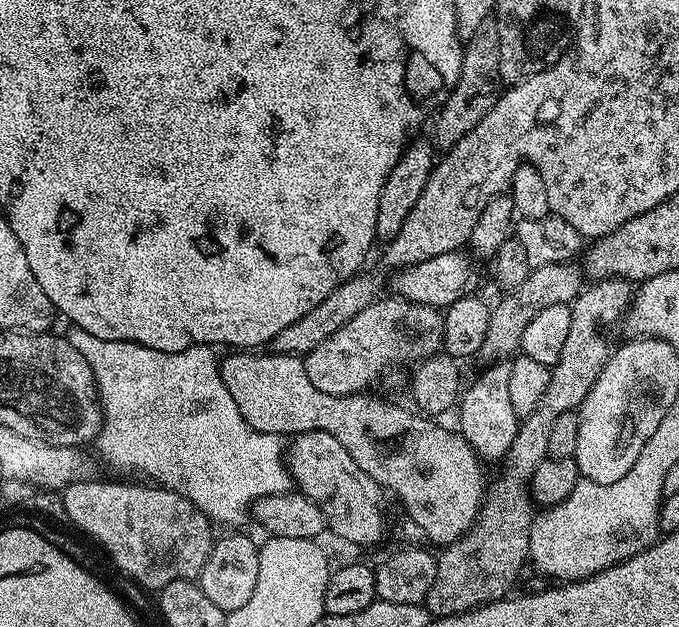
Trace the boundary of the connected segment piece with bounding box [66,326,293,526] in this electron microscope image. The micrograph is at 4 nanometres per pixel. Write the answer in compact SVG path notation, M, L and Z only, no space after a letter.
M75 326L69 327L67 330L69 332L66 332L66 339L74 346L74 350L78 350L78 354L82 354L82 358L86 358L86 362L96 379L96 394L100 401L102 423L100 434L94 441L94 448L100 451L101 458L114 471L137 472L140 475L137 477L143 478L153 485L168 488L171 492L182 494L182 498L189 500L199 512L204 513L209 520L217 525L236 524L232 526L240 526L240 523L244 520L244 512L246 516L246 513L257 500L267 496L281 495L293 487L292 477L288 475L285 441L274 434L262 434L258 430L254 430L245 422L242 414L238 414L238 406L234 406L234 398L230 398L230 390L226 390L226 386L220 377L218 356L212 353L215 351L209 345L195 344L181 352L163 352L162 350L150 350L146 346L135 344L134 342L126 342L125 340L94 338L94 334L86 334L86 330Z

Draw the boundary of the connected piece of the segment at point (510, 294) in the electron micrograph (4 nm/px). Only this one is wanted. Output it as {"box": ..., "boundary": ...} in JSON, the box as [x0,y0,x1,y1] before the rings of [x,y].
{"box":[479,262,582,362],"boundary":[[[572,262],[532,268],[529,271],[526,282],[522,282],[522,286],[507,289],[503,293],[504,297],[497,304],[494,304],[490,314],[490,326],[486,330],[486,342],[482,342],[479,359],[484,360],[484,362],[507,361],[519,349],[526,325],[540,311],[547,310],[549,306],[558,306],[559,304],[571,305],[572,301],[582,291],[580,280],[582,281],[581,269]]]}

